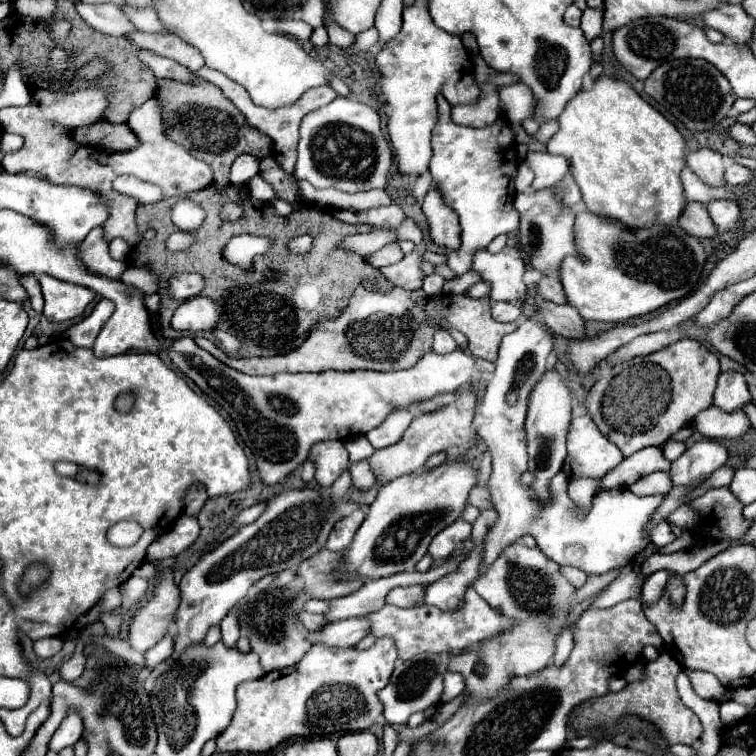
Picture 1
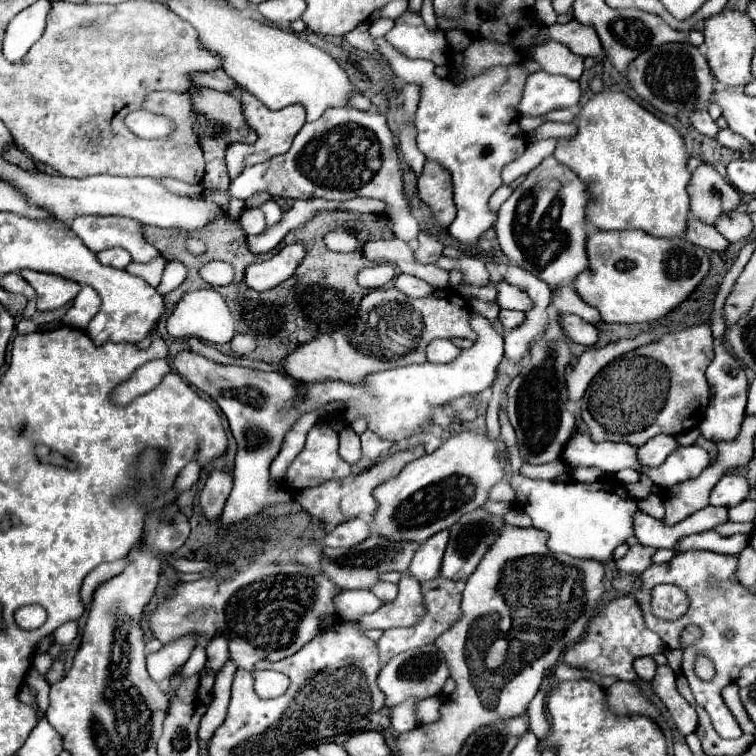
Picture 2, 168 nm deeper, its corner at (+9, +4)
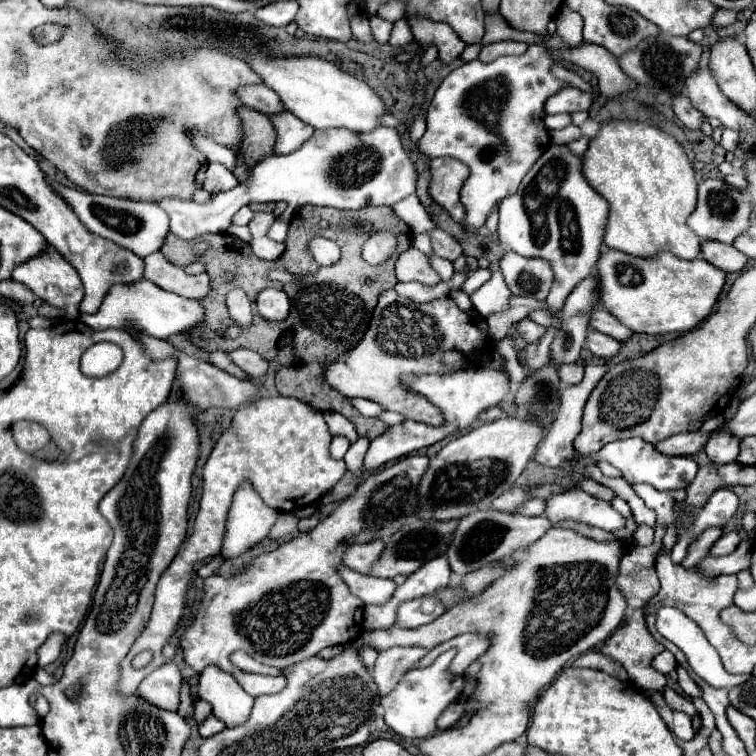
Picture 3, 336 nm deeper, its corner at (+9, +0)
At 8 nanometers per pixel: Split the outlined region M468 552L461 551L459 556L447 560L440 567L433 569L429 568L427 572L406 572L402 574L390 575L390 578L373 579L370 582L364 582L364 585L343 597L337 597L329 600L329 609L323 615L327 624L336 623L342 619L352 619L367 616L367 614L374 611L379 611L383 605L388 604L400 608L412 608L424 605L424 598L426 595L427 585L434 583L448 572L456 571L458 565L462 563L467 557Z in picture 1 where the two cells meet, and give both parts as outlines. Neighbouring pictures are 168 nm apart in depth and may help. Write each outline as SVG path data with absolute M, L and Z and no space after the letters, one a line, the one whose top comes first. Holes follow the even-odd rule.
M461 551L461 554L459 556L456 556L456 558L451 558L450 560L447 560L443 565L436 569L429 568L427 572L418 572L416 570L413 570L412 572L390 575L390 578L373 579L370 582L364 582L364 585L361 588L357 589L357 591L351 592L350 594L344 595L343 597L330 599L329 609L323 615L323 617L325 617L325 621L327 621L327 624L329 624L339 622L342 619L352 619L367 616L367 614L369 613L379 611L379 609L386 604L386 602L384 602L384 599L387 596L387 593L391 591L391 589L411 584L428 585L430 583L434 583L434 581L440 579L444 575L447 575L448 572L456 571L458 565L460 565L460 563L465 560L467 555L467 551Z
M411 584L395 587L395 589L391 589L391 591L387 593L384 602L400 608L423 606L426 590L426 584Z

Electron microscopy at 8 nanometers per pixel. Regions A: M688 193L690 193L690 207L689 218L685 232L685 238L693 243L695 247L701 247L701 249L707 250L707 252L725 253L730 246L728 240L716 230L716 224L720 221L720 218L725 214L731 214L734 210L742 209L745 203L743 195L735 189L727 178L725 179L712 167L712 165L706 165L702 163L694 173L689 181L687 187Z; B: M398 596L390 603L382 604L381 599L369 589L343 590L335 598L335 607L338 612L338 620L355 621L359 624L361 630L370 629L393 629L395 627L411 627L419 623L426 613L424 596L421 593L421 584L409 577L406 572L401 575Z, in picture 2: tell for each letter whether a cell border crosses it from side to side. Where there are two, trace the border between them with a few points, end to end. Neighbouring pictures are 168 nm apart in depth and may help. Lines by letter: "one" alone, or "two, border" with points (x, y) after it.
A: two, border (690, 217), (696, 218), (708, 225), (715, 225)
B: two, border (383, 604), (374, 612), (364, 614), (357, 622)

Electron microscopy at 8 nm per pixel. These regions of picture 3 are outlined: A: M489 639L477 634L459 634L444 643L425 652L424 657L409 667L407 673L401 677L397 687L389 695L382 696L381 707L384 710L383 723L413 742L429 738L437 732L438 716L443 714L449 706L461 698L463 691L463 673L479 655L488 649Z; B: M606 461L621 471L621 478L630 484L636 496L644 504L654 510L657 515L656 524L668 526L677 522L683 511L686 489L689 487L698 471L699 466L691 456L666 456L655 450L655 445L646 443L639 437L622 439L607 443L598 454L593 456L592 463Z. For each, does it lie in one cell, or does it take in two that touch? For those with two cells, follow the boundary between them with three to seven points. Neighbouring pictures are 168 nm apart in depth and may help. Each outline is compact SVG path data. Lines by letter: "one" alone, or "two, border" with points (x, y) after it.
A: two, border (409, 670), (425, 666), (441, 652), (453, 649), (455, 655), (447, 670), (462, 675)
B: two, border (630, 485), (634, 483), (647, 483), (659, 490), (677, 488), (685, 490)

